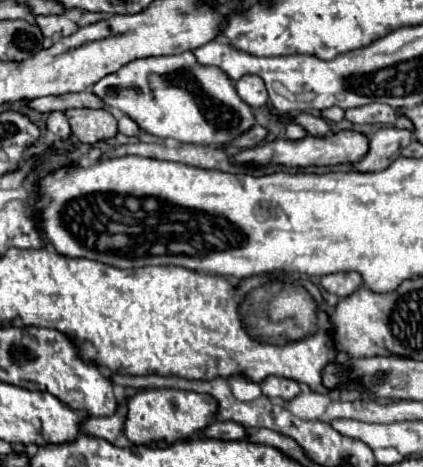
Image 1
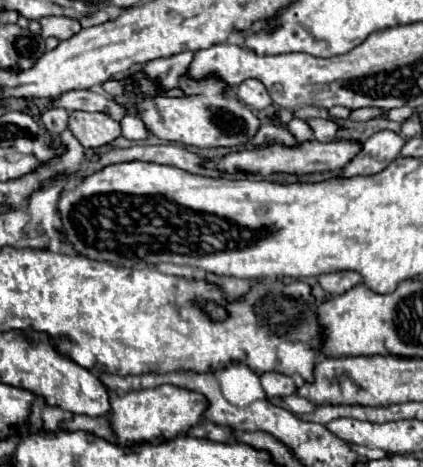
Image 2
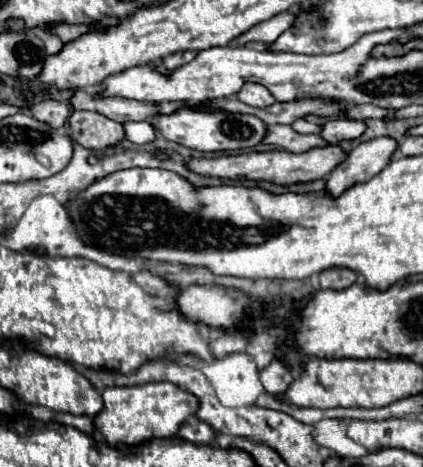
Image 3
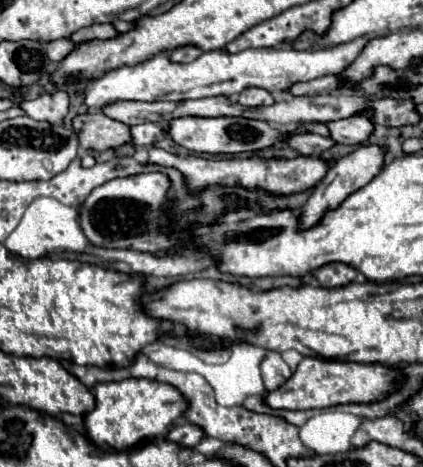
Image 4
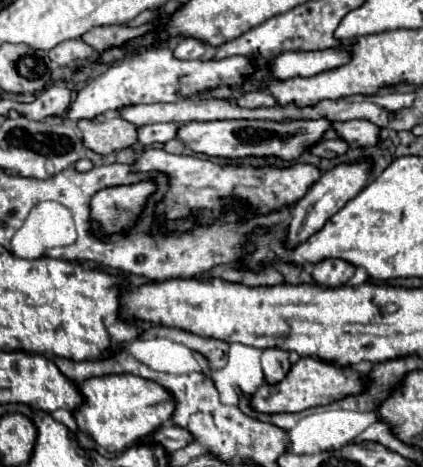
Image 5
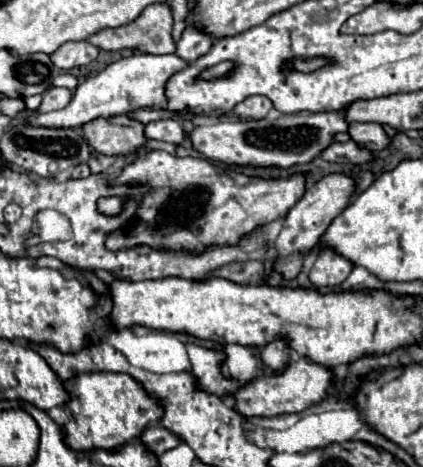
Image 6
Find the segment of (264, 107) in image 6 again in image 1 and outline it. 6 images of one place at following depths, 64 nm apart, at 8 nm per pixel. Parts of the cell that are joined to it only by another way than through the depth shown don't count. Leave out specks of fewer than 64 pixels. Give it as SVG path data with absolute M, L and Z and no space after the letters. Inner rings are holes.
M244 76L244 78L240 78L236 82L236 92L252 108L260 108L260 106L268 104L266 86L264 86L260 76Z

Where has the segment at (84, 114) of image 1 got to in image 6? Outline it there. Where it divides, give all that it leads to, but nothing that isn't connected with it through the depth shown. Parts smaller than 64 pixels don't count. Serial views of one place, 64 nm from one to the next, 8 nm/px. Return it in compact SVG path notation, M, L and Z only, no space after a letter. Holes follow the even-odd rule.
M112 116L88 122L84 128L88 144L104 156L128 156L146 146L144 124L130 116Z

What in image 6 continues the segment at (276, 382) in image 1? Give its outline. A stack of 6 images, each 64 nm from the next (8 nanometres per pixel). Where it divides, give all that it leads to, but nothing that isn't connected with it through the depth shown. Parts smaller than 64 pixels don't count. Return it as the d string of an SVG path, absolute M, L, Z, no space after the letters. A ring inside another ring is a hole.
M278 338L272 344L266 344L262 348L264 366L272 368L274 372L280 372L286 366L286 362L288 362L288 348L290 348L290 344L284 338Z

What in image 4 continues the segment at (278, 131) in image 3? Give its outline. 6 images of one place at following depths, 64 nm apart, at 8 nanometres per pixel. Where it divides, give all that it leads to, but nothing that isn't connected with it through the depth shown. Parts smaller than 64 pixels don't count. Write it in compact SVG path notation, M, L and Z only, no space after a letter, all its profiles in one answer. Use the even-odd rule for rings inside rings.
M294 134L286 144L306 156L318 156L324 150L330 150L332 146L336 146L336 142L332 138L324 138L318 134L300 134L300 136Z

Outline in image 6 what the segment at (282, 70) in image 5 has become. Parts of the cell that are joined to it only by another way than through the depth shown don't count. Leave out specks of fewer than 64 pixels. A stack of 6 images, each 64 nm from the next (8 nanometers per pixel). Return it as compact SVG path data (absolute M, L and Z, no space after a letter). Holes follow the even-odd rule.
M314 58L314 60L294 60L288 68L300 70L300 72L310 72L310 70L320 68L320 66L324 66L324 64L326 64L326 62L324 62L324 60L318 60L318 58Z

